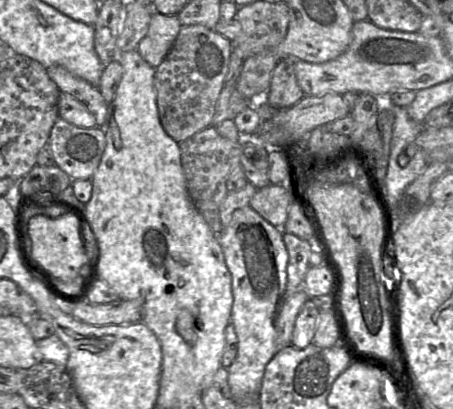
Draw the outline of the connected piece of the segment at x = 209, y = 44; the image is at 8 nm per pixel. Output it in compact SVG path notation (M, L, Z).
M202 25L182 26L171 50L155 69L157 108L166 133L180 143L211 125L228 72L232 42Z

